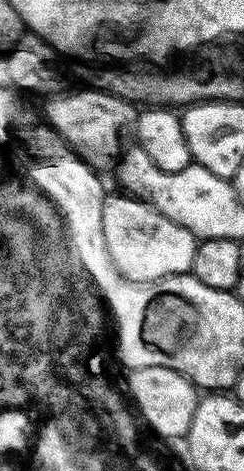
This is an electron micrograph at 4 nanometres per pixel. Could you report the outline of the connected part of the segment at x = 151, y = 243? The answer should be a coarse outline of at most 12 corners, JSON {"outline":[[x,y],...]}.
{"outline":[[107,194],[104,241],[137,283],[187,274],[192,232],[149,203]]}

